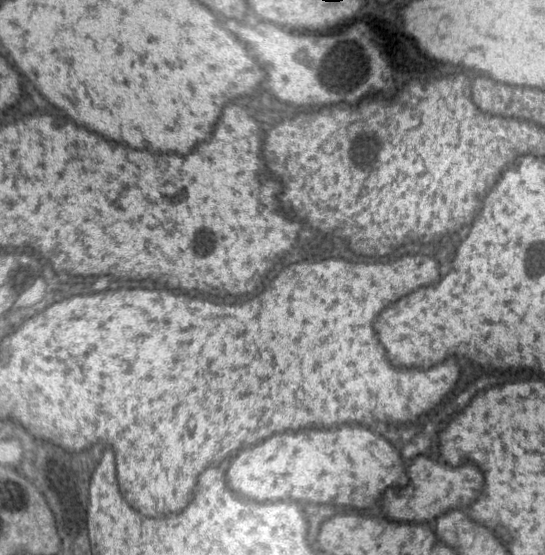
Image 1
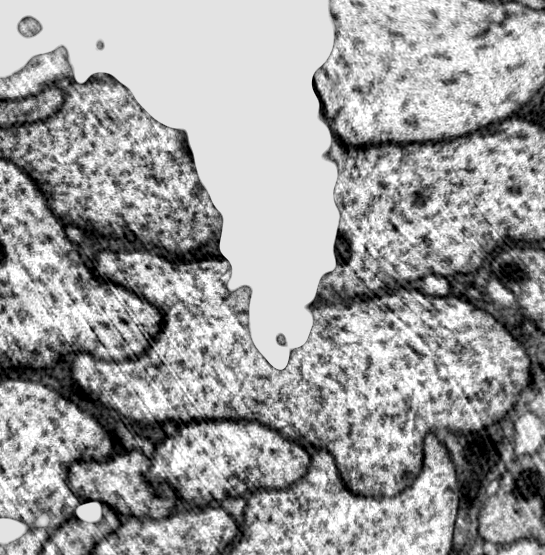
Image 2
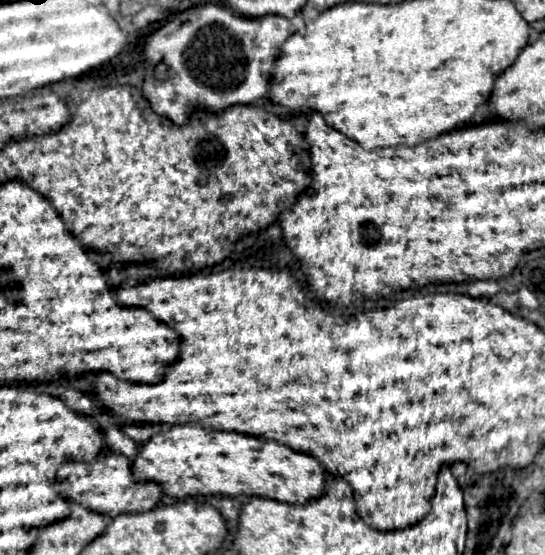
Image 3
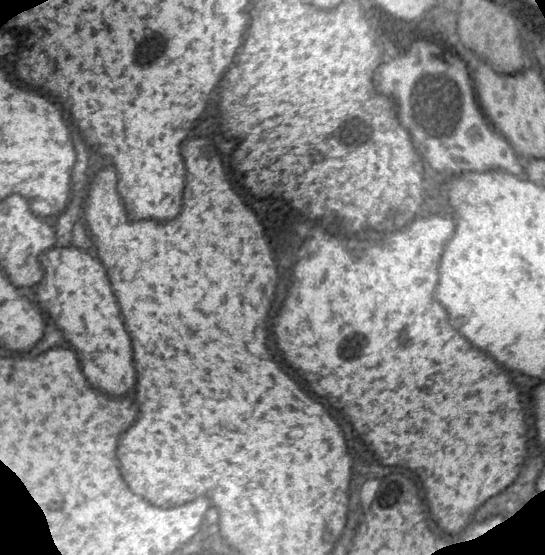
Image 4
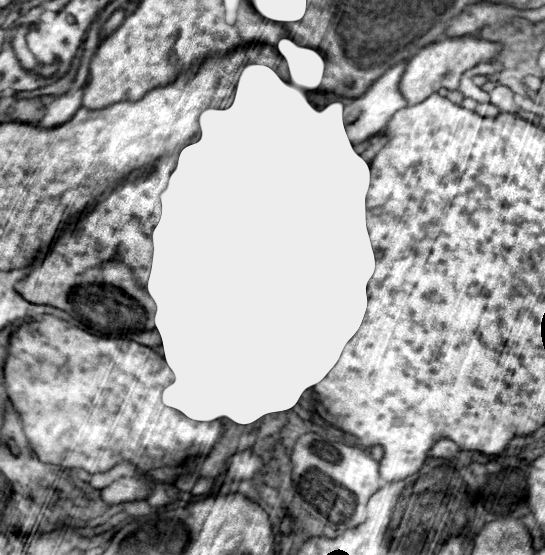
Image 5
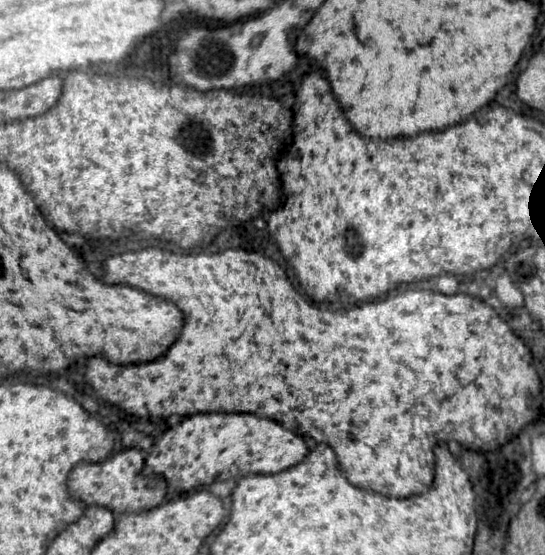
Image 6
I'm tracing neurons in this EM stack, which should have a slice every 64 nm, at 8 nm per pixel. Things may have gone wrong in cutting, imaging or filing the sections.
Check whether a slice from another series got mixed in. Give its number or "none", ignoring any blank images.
5

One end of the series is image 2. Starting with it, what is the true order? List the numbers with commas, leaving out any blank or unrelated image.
2, 6, 1, 4, 3

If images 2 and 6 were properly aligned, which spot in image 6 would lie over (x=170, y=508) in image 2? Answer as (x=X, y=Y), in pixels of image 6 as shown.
(x=158, y=496)

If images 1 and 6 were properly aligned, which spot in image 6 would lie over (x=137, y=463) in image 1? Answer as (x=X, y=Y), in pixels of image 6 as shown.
(x=411, y=456)

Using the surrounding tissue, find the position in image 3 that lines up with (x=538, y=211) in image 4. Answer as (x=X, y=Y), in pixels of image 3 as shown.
(x=334, y=34)

